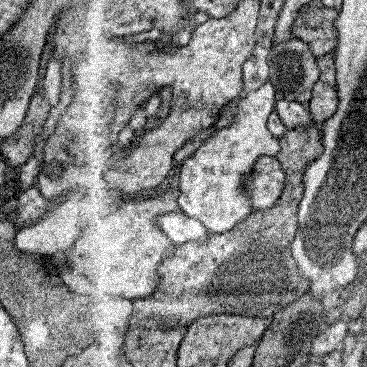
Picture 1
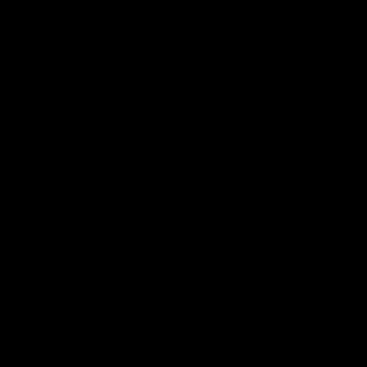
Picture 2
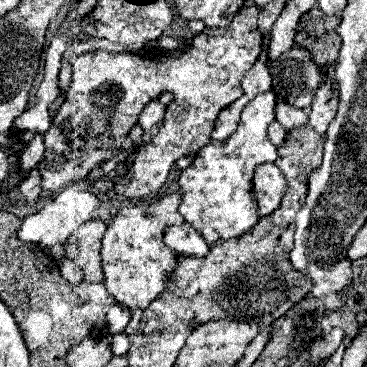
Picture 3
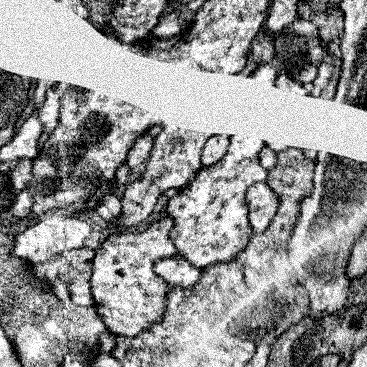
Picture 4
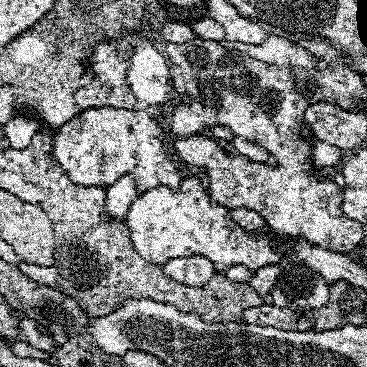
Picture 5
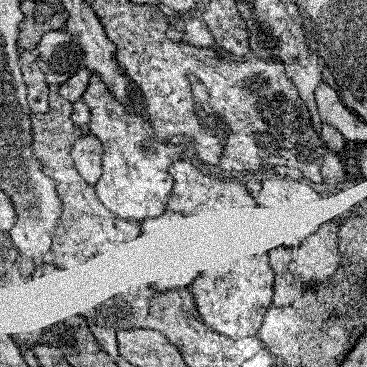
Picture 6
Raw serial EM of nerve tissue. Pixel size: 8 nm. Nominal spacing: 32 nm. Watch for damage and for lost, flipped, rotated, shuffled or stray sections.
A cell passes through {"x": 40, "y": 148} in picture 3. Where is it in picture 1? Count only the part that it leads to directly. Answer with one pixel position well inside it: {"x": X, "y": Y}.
{"x": 28, "y": 175}

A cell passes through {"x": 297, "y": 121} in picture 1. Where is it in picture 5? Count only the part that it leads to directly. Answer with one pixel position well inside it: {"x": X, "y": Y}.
{"x": 262, "y": 281}

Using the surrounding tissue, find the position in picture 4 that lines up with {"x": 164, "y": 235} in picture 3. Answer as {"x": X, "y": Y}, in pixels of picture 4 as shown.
{"x": 152, "y": 264}

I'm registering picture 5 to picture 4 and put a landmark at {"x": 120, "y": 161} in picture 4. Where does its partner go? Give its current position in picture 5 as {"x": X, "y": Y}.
{"x": 237, "y": 128}

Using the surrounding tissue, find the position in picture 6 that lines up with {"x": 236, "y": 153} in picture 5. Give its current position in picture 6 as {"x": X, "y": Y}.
{"x": 203, "y": 113}

